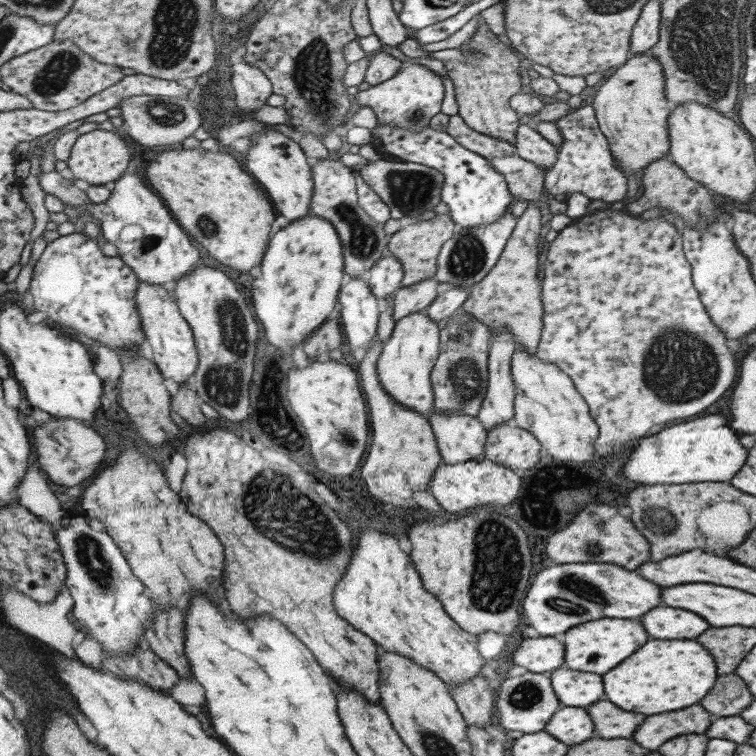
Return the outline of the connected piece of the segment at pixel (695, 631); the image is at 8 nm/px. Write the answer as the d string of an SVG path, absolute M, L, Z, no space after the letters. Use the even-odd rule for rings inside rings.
M655 606L651 612L645 612L645 616L641 616L641 626L651 638L659 640L695 638L707 628L699 616L667 606Z

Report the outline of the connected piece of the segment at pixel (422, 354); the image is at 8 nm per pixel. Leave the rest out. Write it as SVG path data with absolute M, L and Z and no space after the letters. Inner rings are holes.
M425 310L409 313L394 323L391 335L375 360L377 377L386 394L402 408L426 418L434 402L429 376L439 352L439 332L439 326L425 315Z

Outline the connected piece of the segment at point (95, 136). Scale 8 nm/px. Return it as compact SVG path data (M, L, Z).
M94 129L79 135L70 148L66 164L75 179L89 183L89 185L104 185L119 179L129 166L131 150L125 141L113 130Z

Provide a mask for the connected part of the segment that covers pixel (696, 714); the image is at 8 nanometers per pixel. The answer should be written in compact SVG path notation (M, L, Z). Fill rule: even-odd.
M699 704L677 712L647 716L645 722L641 722L633 732L633 742L641 748L655 750L659 744L677 734L701 734L712 718Z

